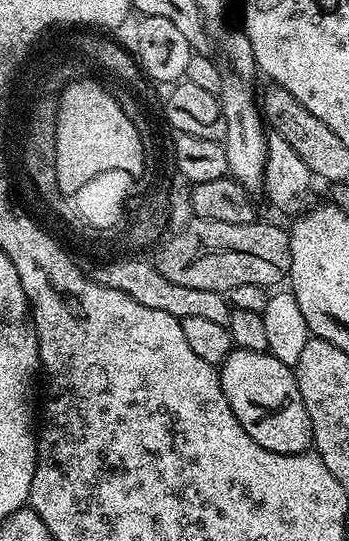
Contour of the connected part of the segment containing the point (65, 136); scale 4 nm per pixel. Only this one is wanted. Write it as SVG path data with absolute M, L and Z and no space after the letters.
M82 78L76 86L70 86L61 103L55 173L58 174L59 190L64 194L72 194L81 180L89 180L89 176L101 168L129 168L129 172L141 168L141 144L137 144L137 132L133 132L129 120L121 116L117 103L110 100L105 84L93 80Z

